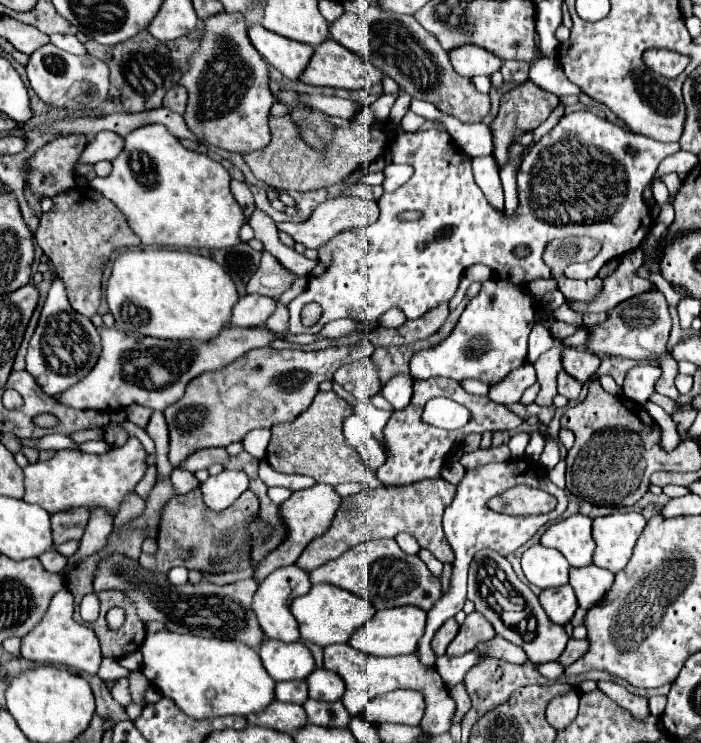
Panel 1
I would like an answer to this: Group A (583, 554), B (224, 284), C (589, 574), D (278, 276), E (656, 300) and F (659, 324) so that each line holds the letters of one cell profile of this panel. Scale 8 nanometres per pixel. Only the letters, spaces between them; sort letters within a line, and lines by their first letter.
A
B
C
D
E F

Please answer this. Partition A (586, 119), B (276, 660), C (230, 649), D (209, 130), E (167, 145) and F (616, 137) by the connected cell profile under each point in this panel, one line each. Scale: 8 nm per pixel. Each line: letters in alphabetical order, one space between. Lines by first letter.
A F
B
C
D
E

